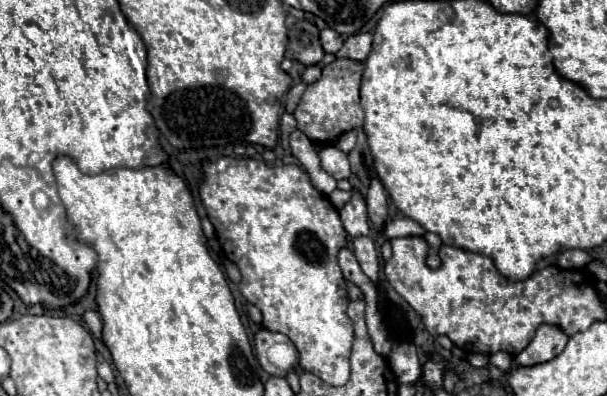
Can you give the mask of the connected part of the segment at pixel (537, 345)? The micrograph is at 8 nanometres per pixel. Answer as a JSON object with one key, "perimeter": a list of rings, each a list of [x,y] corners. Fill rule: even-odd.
{"perimeter":[[[543,324],[537,328],[537,334],[529,342],[529,346],[523,352],[519,352],[513,360],[517,366],[543,364],[543,362],[549,362],[555,356],[559,356],[563,352],[565,344],[567,344],[567,336],[563,334],[561,328]]]}

